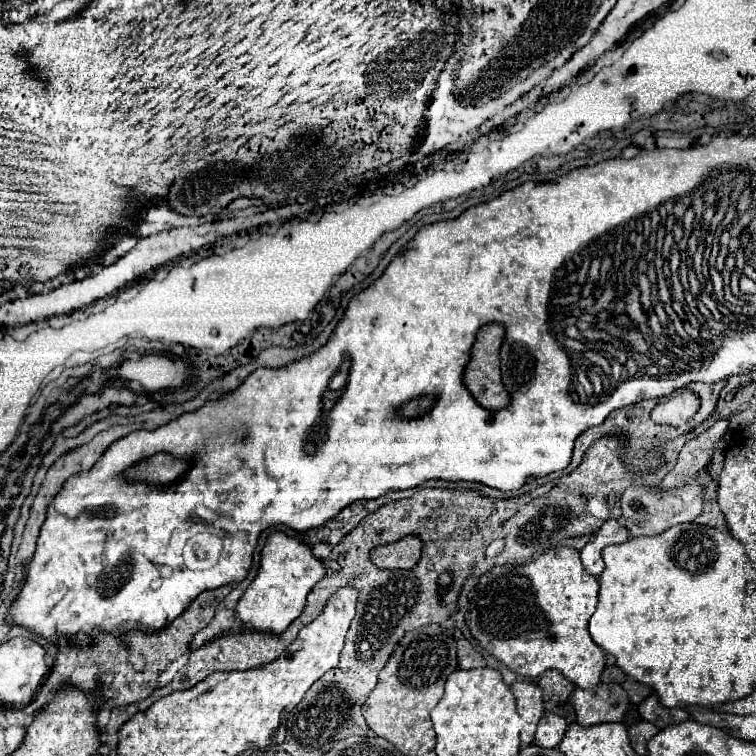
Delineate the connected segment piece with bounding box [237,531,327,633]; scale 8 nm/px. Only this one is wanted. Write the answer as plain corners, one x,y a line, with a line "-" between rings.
275,531
267,537
267,545
263,547
261,553
261,567
253,583
247,587
245,595
241,597
237,605
237,617
257,629
257,631
271,631
271,633
281,633
285,631
295,617
301,615
305,607
307,593
313,589
313,585
325,577
325,565
321,559
317,559
311,553
311,547
287,537
281,531

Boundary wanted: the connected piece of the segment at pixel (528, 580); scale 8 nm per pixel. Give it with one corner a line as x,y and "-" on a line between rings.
555,547
531,563
497,565
481,575
469,601
467,627
481,647
513,673
537,679
547,669
557,669
577,687
591,689
605,667
605,653
587,631
597,591
597,577
585,571
579,551

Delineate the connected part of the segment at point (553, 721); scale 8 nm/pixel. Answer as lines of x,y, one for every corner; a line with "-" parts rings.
545,713
537,725
535,745
539,747
557,747
567,731
567,721
555,713

